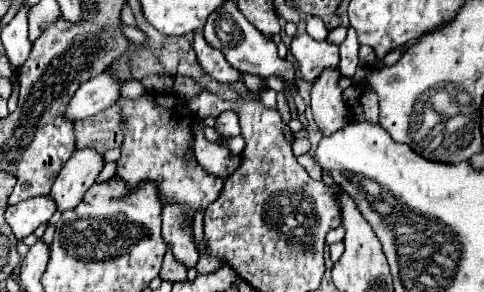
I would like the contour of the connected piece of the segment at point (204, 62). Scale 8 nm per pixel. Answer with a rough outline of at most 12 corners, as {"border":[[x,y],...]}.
{"border":[[193,32],[199,64],[215,80],[239,80],[225,56],[211,48],[203,32]]}

